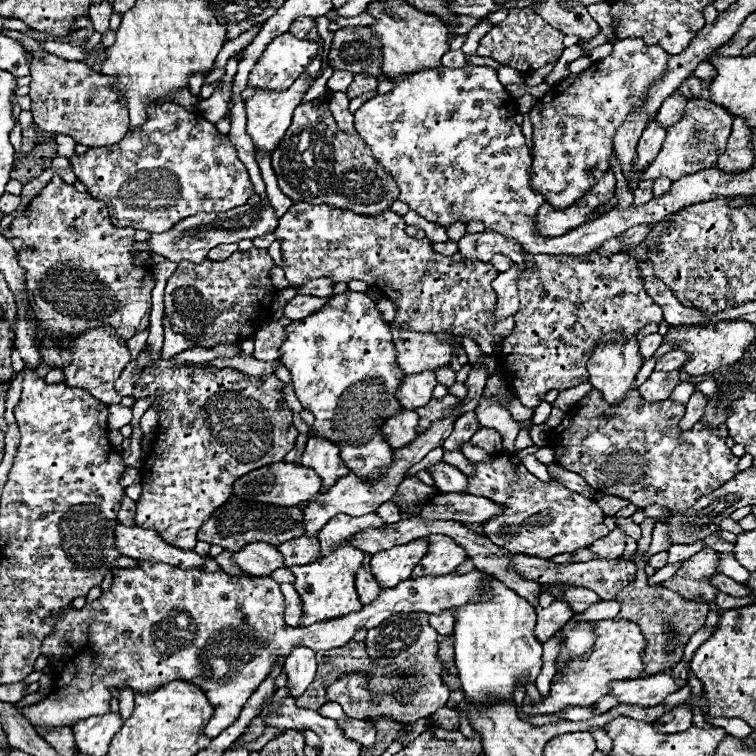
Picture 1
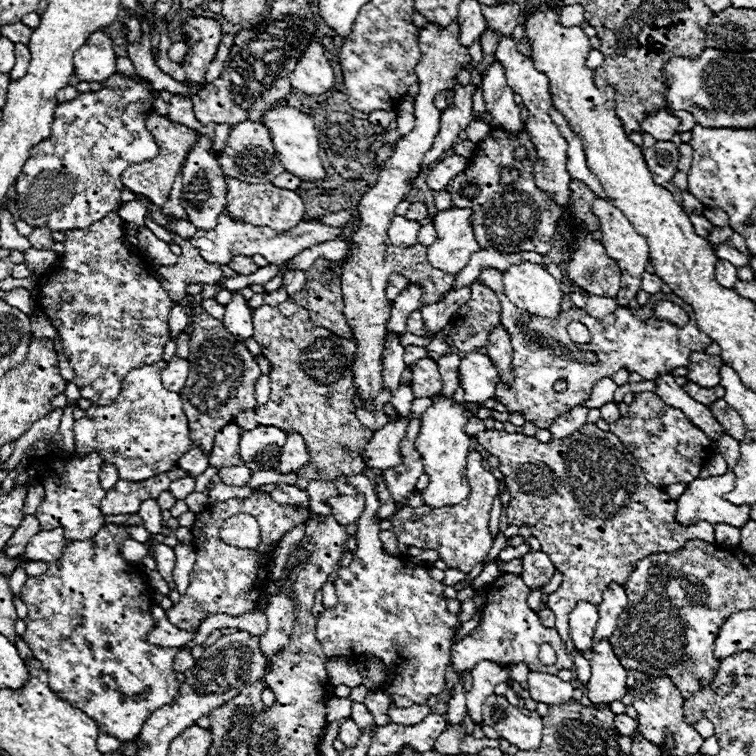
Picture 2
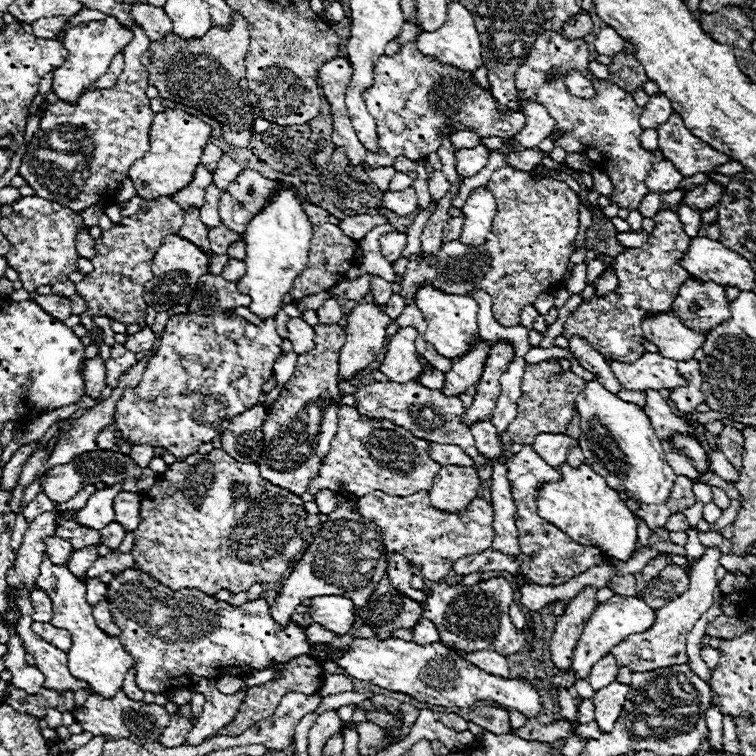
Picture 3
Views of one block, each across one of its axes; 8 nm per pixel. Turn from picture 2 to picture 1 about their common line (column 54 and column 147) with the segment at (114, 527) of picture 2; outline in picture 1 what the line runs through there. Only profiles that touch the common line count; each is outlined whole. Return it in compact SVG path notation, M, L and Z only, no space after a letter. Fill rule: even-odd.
M140 562L136 568L118 568L112 578L112 586L108 592L96 602L86 604L82 610L76 608L62 608L58 620L54 622L54 632L46 636L42 642L42 656L50 658L50 666L54 670L54 690L46 696L40 704L20 708L20 712L34 724L34 726L72 726L74 722L110 712L110 690L112 688L132 688L134 692L152 692L162 684L172 680L190 680L190 684L198 684L206 692L210 704L214 704L214 716L206 724L204 732L210 738L216 738L222 730L232 726L248 698L258 690L258 686L266 680L266 676L274 670L278 658L286 658L298 644L306 644L306 648L330 650L344 646L358 628L370 630L382 624L382 620L398 614L398 612L426 612L438 614L446 608L464 606L472 600L478 600L480 586L490 580L492 576L472 570L468 574L452 576L424 576L418 580L404 580L402 584L382 590L378 598L366 604L360 612L350 612L336 620L318 622L306 628L288 628L282 622L284 612L284 598L280 586L272 578L252 578L252 576L230 576L224 570L218 572L202 572L200 568L182 570L178 566L162 564L162 562ZM214 656L230 658L234 666L234 688L220 688L220 680L212 678L212 668L208 664Z

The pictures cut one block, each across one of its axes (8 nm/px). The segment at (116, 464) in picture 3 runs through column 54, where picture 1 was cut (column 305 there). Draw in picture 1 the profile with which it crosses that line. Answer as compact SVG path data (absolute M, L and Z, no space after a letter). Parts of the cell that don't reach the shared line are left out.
M274 462L270 466L258 468L256 472L248 472L246 476L234 482L234 494L238 498L278 504L278 506L298 506L302 502L310 502L320 492L320 488L322 488L320 476L314 470L294 462Z

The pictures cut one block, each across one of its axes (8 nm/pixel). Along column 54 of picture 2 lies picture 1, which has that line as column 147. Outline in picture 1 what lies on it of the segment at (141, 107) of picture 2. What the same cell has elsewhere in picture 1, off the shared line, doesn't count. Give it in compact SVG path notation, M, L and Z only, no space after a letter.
M174 102L150 108L146 124L142 124L142 128L134 128L134 132L128 130L118 144L90 148L88 152L70 158L70 162L86 190L110 208L112 224L116 228L130 226L134 230L166 232L180 220L198 212L228 212L242 206L254 194L246 166L238 160L236 148L228 136L220 134L216 126L204 120L198 112L188 112Z

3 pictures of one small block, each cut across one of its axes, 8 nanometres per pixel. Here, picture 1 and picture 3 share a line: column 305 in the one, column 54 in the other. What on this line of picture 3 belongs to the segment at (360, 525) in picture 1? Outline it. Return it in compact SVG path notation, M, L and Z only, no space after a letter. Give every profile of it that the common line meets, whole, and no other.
M44 554L40 564L40 576L38 576L38 588L46 590L54 604L54 618L52 626L64 628L72 636L72 648L68 650L68 664L70 674L78 680L84 680L90 684L92 692L112 698L122 688L124 676L130 668L134 668L134 658L124 650L122 642L116 636L108 636L96 626L96 620L92 616L92 606L86 602L86 584L80 582L64 564L52 564L48 556Z

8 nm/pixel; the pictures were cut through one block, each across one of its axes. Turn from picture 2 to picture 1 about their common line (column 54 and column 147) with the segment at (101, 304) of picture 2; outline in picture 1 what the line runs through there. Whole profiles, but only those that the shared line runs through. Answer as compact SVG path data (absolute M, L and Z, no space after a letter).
M54 174L50 184L12 220L10 230L26 244L26 248L18 254L18 264L26 270L28 302L44 330L40 352L46 366L62 368L62 364L70 364L70 354L62 352L60 340L80 336L90 328L98 328L98 324L110 324L122 342L128 342L132 336L148 328L152 308L150 292L154 288L152 268L134 260L138 254L132 250L136 230L116 228L110 222L108 208L100 200L92 198L88 192L78 192L72 184L66 184L58 174Z

